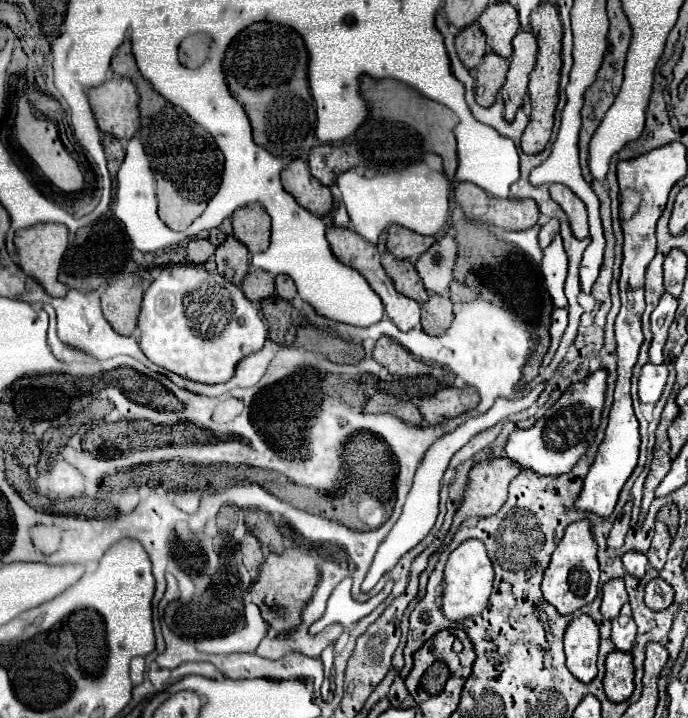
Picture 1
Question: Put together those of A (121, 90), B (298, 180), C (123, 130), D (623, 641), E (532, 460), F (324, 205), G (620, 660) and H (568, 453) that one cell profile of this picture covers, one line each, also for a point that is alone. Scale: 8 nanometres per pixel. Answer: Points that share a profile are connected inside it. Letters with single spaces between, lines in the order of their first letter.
A C
B F
D
E H
G

